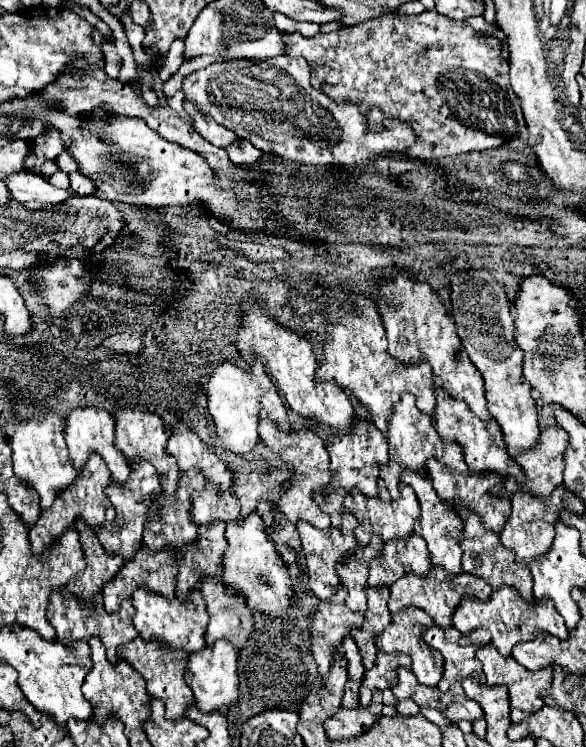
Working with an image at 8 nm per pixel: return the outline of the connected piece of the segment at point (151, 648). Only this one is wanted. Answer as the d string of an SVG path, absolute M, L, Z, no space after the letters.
M136 637L136 639L120 645L116 655L120 659L128 661L144 677L150 697L156 697L156 699L164 701L168 719L184 717L186 707L194 703L192 689L184 681L184 667L186 667L186 661L188 661L188 653L186 651L176 651L176 649L170 651L166 647L160 647L160 643L156 643L156 641L152 643L152 641L144 641L142 637Z

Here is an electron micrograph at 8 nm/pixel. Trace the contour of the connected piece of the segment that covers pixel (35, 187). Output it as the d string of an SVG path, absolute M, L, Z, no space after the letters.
M18 171L6 179L6 187L10 193L12 201L18 203L28 203L28 201L38 201L42 205L56 205L62 203L64 199L72 197L70 191L58 189L50 185L42 175L34 175L28 171Z

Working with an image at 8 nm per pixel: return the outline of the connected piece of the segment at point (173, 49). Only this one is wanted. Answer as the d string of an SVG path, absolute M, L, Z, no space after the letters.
M174 41L165 55L167 57L161 57L155 61L156 64L160 64L157 66L157 70L162 81L166 81L175 74L180 68L180 65L185 61L184 57L181 57L183 51L184 41Z

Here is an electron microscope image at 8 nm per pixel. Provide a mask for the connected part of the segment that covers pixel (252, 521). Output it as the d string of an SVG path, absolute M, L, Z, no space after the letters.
M250 513L244 519L226 523L226 541L228 547L222 555L222 571L224 581L230 589L240 591L246 597L246 603L252 611L266 613L272 619L284 619L294 613L290 605L292 599L292 581L288 569L284 567L280 555L274 549L274 543L268 539L264 531L264 521L258 513Z

